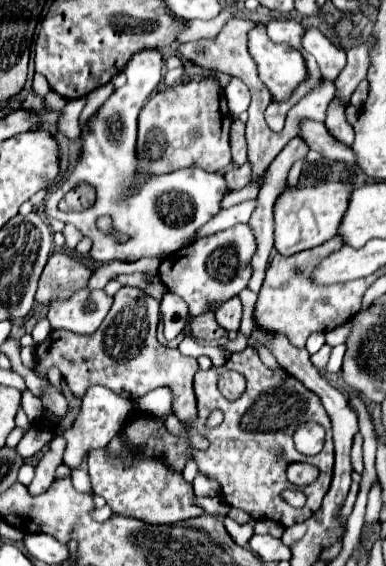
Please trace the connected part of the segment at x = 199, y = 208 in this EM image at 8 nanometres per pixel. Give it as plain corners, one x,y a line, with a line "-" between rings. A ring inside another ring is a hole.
159,50
137,52
123,70
127,74
127,84
113,90
109,100
99,108
99,112
83,128
81,140
81,160
75,170
57,188
53,188
45,198
45,210
65,224
73,224
83,236
93,240
89,256
97,262
135,262
145,256
171,256
173,252
185,248
195,238
197,230
205,226
221,210
221,200
227,194
227,182
219,172
205,172
201,168
183,168
165,176
149,178
137,194
129,192
133,186
135,154
133,144
137,140
137,116
163,78
163,56
-
79,182
87,182
95,188
97,198
91,208
79,214
65,214
57,208
59,200
-
99,216
113,218
113,230
117,234
127,234
129,242
121,242
113,236
105,236
97,228

